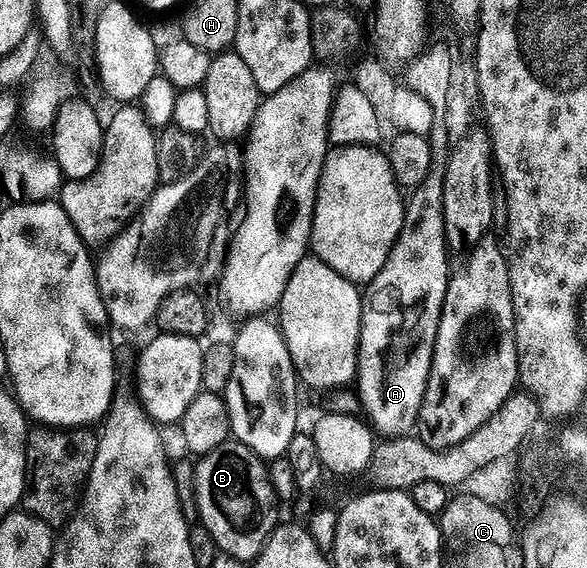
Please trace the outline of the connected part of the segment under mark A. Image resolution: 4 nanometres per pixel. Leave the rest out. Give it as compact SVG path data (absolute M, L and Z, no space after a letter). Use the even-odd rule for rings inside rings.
M430 176L412 195L413 206L411 202L405 215L405 229L401 232L401 239L397 241L383 272L379 272L375 281L368 283L363 294L365 308L361 321L361 363L357 366L355 390L361 397L362 408L372 429L378 435L387 434L383 436L390 439L414 433L429 387L433 353L451 277L451 251L445 238L444 186L444 177Z

